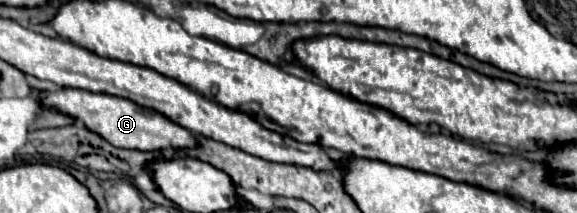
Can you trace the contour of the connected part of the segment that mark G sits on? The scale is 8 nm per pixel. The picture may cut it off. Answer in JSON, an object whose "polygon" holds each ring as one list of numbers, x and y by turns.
{"polygon":[[64,88,60,92,40,92,40,100,48,108,54,108,76,120,82,120,88,130,100,134,116,148,134,148,142,152,154,152,154,150,180,152,180,150,198,148,198,136,194,132,182,128,180,124,172,122,160,112,142,108,126,98,118,98,110,94,94,94,78,88]]}

